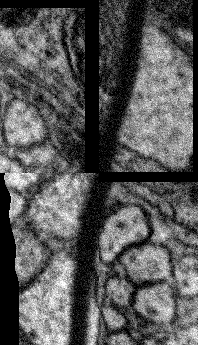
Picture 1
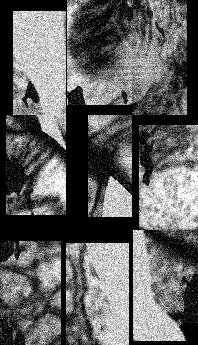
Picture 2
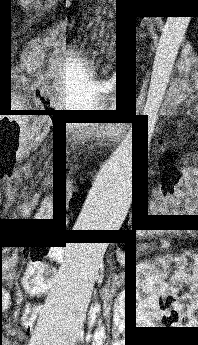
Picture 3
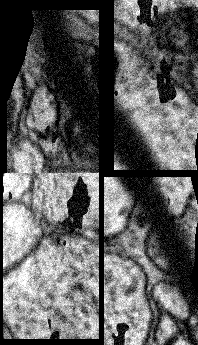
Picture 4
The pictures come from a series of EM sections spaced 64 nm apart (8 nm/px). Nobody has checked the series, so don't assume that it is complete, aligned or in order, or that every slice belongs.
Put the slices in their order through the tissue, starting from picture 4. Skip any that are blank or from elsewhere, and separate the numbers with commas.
4, 2, 1, 3

